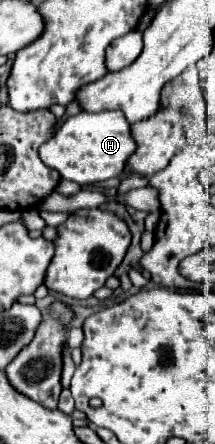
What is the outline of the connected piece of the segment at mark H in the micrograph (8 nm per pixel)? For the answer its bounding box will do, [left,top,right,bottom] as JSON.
[40,112,136,186]

